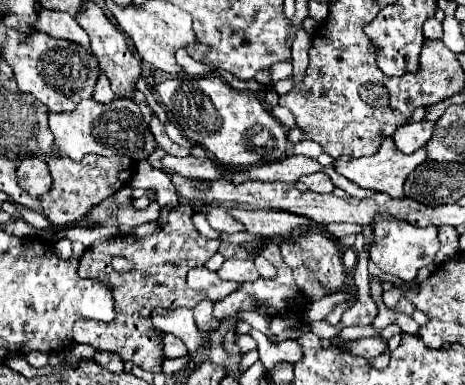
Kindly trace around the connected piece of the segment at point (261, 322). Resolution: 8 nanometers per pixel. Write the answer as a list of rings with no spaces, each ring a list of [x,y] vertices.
[[[239,310],[237,312],[237,318],[239,320],[245,320],[251,328],[255,328],[255,330],[261,330],[271,342],[275,342],[275,334],[271,332],[271,328],[269,328],[269,322],[271,322],[271,318],[265,318],[265,314],[257,314],[257,312],[249,312],[249,310]]]

